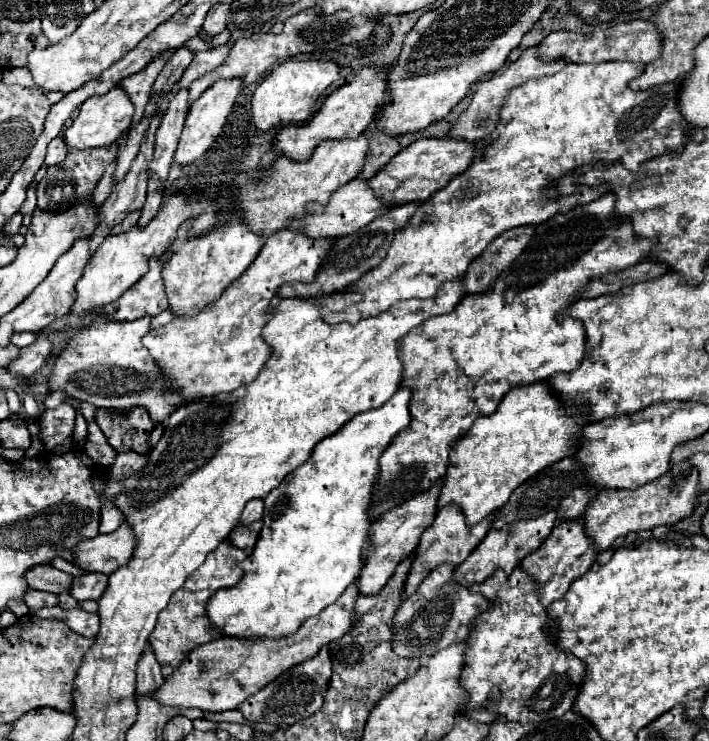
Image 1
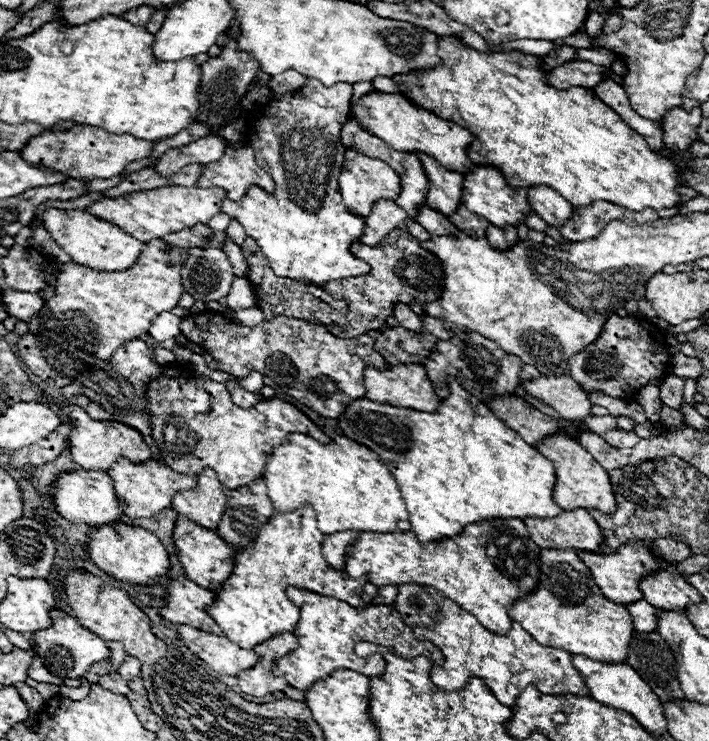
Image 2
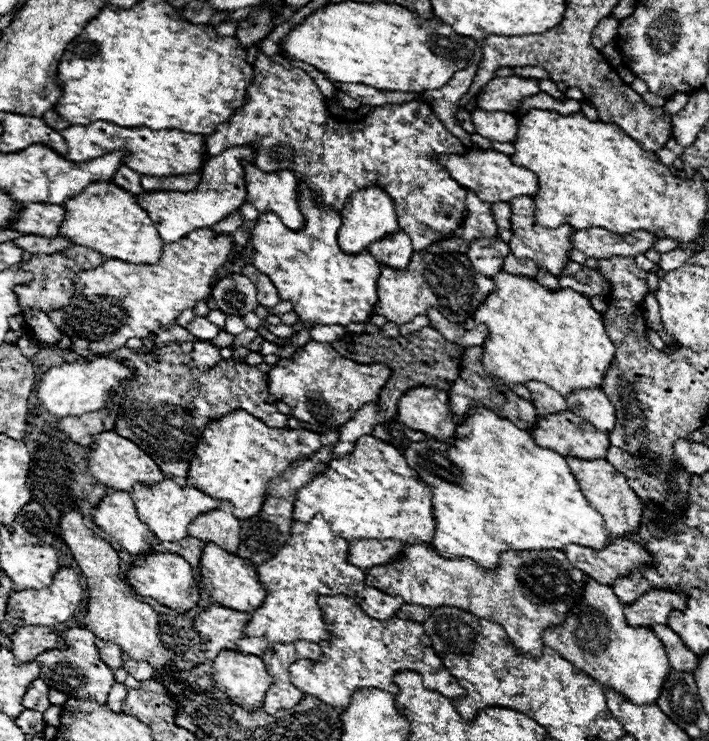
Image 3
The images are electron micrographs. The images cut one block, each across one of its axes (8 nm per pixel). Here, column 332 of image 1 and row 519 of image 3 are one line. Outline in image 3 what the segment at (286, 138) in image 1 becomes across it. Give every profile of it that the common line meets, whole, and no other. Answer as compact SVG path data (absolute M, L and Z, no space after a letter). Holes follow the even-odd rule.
M114 490L106 494L96 504L96 508L92 508L92 520L130 554L152 552L150 542L154 534L144 522L138 520L134 502L128 492Z

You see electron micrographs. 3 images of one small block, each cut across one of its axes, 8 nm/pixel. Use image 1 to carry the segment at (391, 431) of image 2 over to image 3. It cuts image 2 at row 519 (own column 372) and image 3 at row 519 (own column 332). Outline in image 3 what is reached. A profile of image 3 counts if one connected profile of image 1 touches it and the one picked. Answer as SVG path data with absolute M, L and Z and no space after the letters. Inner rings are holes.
M484 406L476 408L456 428L450 444L440 440L406 440L400 452L420 480L432 488L432 514L436 524L432 546L440 556L470 558L482 568L496 568L498 556L504 550L564 550L568 544L604 548L608 544L610 536L604 530L604 520L580 492L564 456L540 448L526 430L516 428L510 420Z

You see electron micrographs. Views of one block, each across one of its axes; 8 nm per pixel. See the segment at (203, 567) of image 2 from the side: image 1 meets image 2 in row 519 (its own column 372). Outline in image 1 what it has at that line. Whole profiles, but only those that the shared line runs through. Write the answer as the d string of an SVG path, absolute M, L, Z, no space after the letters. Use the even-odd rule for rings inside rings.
M450 136L420 138L398 152L398 156L394 156L394 160L390 160L390 164L386 164L386 168L378 172L378 176L370 178L370 184L374 184L378 198L394 200L394 206L406 204L410 200L428 200L434 192L444 188L450 178L462 174L472 164L474 152L476 142L470 140L458 140Z

